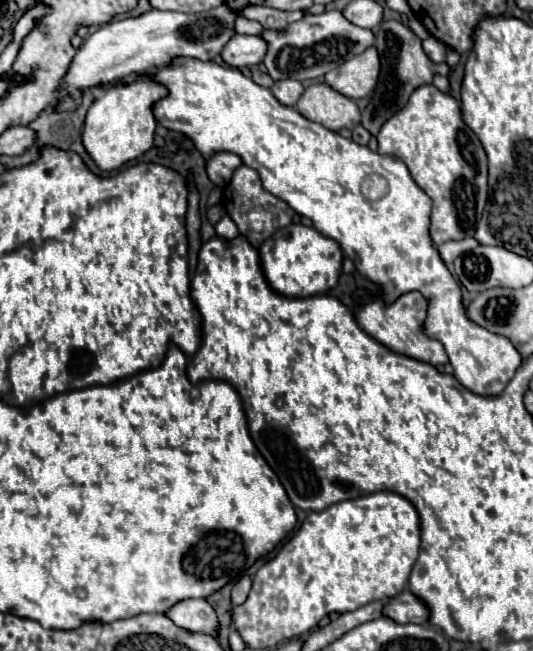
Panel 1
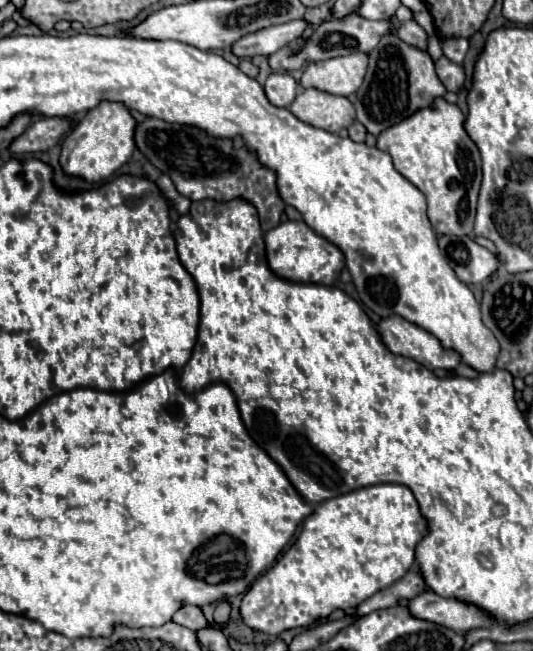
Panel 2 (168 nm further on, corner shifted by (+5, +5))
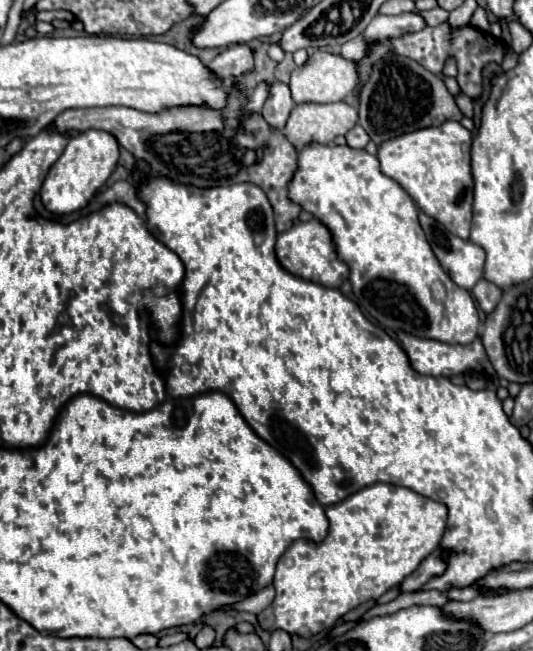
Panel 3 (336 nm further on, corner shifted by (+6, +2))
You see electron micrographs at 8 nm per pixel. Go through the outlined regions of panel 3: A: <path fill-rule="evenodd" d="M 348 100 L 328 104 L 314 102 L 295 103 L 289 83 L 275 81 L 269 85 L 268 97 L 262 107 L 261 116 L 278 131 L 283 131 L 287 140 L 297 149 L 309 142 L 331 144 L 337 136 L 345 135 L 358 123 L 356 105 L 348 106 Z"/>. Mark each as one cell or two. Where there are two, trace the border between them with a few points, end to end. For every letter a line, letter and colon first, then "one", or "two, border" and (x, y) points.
A: two, border (295, 103), (289, 112), (289, 116), (282, 128), (283, 130)

